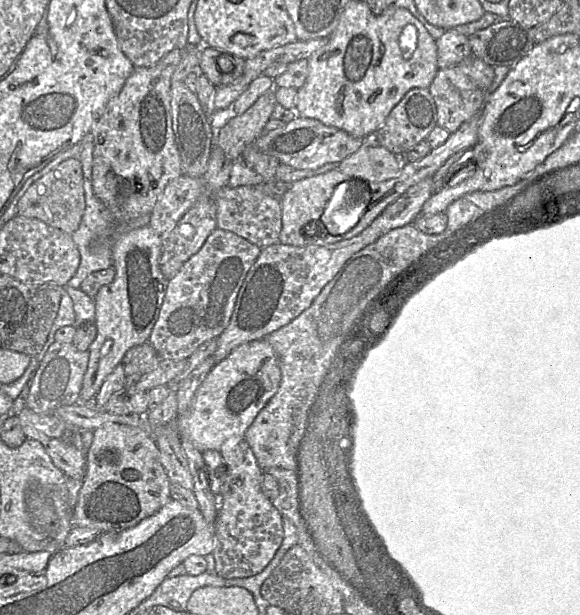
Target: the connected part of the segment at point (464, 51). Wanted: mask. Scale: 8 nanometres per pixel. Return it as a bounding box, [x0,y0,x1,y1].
[436,30,472,69]

